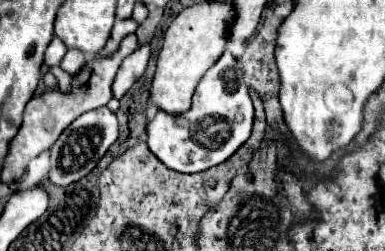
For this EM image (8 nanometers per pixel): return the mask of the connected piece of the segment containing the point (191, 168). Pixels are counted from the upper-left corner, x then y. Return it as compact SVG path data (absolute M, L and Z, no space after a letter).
M229 50L199 80L193 104L185 114L155 114L147 124L149 150L171 170L193 174L225 162L251 136L253 104L243 72Z

